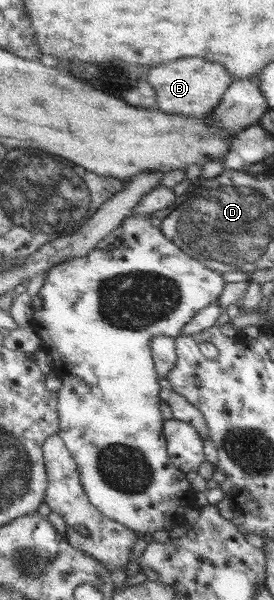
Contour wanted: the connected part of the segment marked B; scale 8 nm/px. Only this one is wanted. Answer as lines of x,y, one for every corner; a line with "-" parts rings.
199,57
180,58
175,62
152,67
142,74
146,74
144,79
152,84
158,94
159,109
166,114
180,114
186,118
203,119
209,116
234,82
228,68

